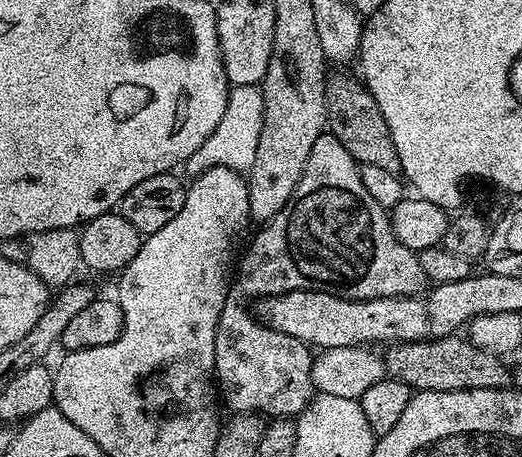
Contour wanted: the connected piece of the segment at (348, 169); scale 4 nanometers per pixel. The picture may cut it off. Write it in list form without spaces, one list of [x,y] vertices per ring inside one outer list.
[[[322,137],[315,141],[315,149],[311,149],[311,157],[307,157],[305,176],[299,181],[299,185],[295,189],[293,196],[290,197],[289,203],[283,205],[283,209],[279,209],[279,213],[275,213],[275,217],[264,224],[260,230],[261,232],[250,241],[249,248],[245,251],[245,256],[242,259],[240,256],[239,267],[241,263],[241,272],[238,275],[236,272],[235,275],[235,287],[237,283],[238,289],[245,295],[268,297],[271,295],[282,295],[288,291],[319,291],[343,296],[345,299],[383,299],[389,296],[417,297],[426,290],[427,280],[423,273],[423,265],[418,252],[407,249],[407,245],[403,245],[397,240],[386,208],[381,207],[379,201],[375,201],[375,197],[371,197],[371,193],[367,193],[367,189],[361,180],[357,160],[351,157],[351,153],[347,153],[347,149],[343,149],[343,145],[338,139]]]

